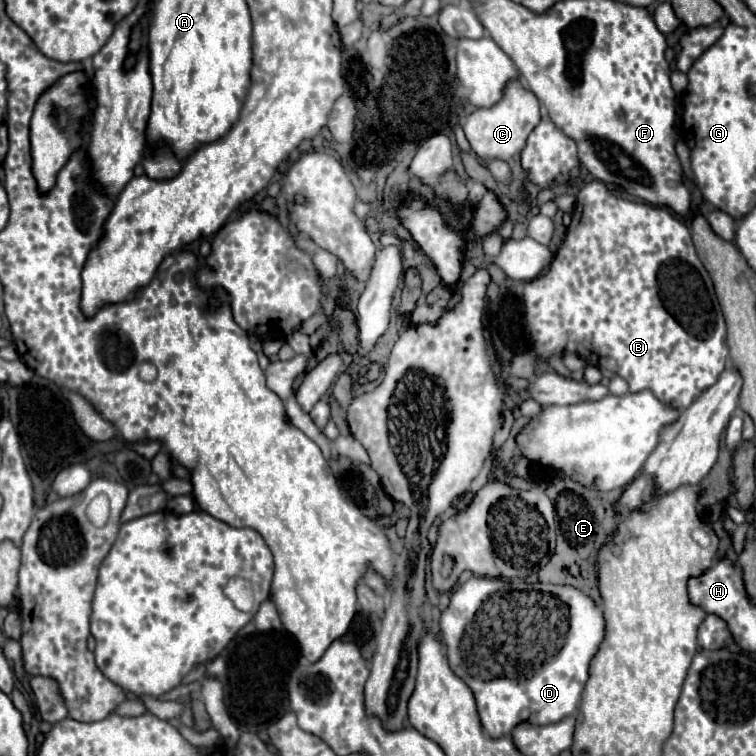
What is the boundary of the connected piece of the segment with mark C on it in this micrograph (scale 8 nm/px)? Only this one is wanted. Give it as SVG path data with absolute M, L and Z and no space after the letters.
M511 80L503 92L503 100L491 108L479 108L471 116L467 116L463 130L465 138L475 152L475 156L481 162L491 162L491 160L509 160L513 154L521 152L529 132L539 124L541 112L539 112L539 100L531 90L525 90L521 80Z

